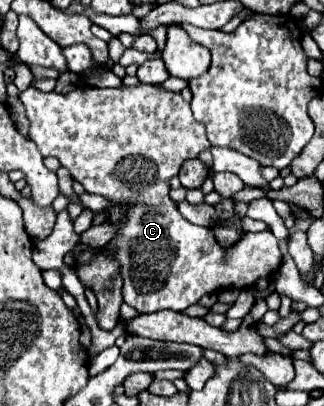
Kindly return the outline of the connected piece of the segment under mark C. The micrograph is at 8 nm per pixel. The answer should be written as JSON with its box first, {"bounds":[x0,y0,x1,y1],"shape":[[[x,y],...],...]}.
{"bounds":[19,84,283,314],"shape":[[[31,84],[27,90],[19,92],[19,100],[23,102],[31,124],[29,138],[37,144],[39,152],[43,156],[55,156],[61,166],[71,172],[73,180],[83,184],[85,192],[99,194],[113,202],[113,206],[105,208],[107,222],[121,222],[121,228],[117,228],[115,236],[101,248],[101,252],[119,264],[123,300],[135,310],[143,314],[159,310],[183,312],[191,304],[197,304],[205,294],[213,294],[229,286],[235,290],[253,290],[259,278],[269,278],[279,272],[283,252],[271,230],[243,232],[233,246],[223,248],[211,226],[191,224],[181,216],[177,202],[171,200],[169,180],[177,176],[181,164],[211,148],[205,136],[205,126],[193,118],[189,102],[185,102],[181,94],[167,92],[161,86],[141,84],[133,88],[77,86],[77,90],[63,96],[57,92],[41,92]]]}

